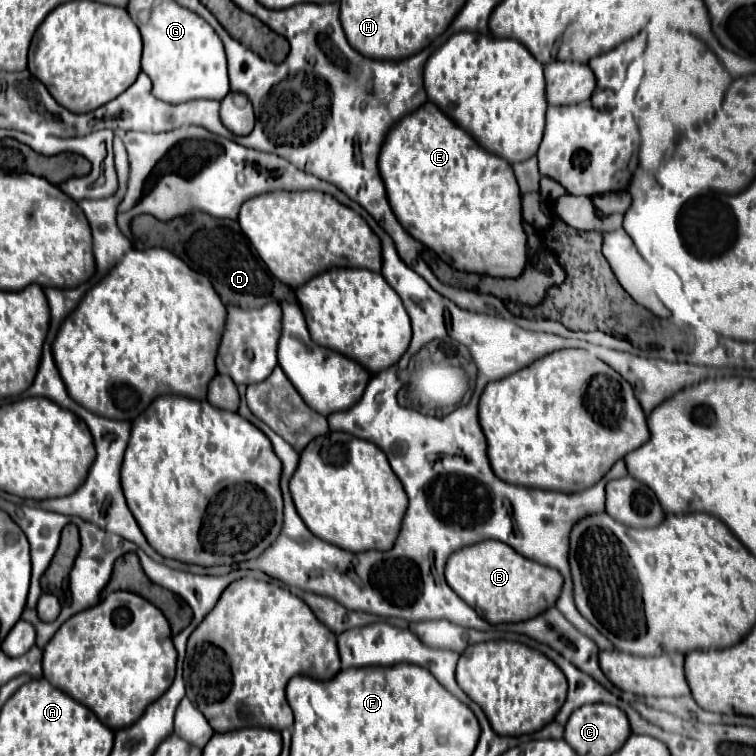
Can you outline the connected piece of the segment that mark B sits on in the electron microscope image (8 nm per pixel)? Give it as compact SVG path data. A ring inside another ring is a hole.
M486 539L454 551L446 563L446 581L460 599L492 625L536 617L542 609L556 603L562 589L562 575L558 569L526 559L510 545L496 539Z

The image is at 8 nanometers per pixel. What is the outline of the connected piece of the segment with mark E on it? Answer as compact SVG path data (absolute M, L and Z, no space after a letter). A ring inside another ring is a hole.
M426 101L392 125L380 149L378 169L388 193L388 203L402 227L454 269L492 277L518 277L518 273L522 273L522 265L526 265L526 233L522 229L520 189L512 165L478 145L478 141L446 117L436 103Z

